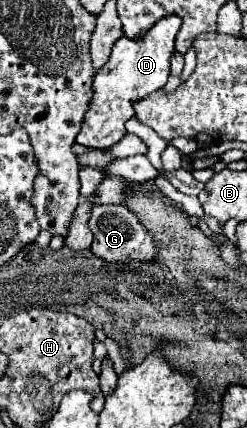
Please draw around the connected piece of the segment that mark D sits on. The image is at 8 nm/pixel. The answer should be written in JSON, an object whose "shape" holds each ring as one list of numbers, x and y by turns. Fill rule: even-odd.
{"shape":[[164,16,156,22,144,40,130,40,122,36,112,50,110,60,96,72,94,78,94,98,90,102,90,110,84,118,82,130,76,136,76,142,86,148,100,148,106,150,114,146,124,134,124,124,128,118,134,116,134,102,150,96,152,92,160,90,170,74,170,56,174,54,174,36,180,30,182,20,178,16]]}

